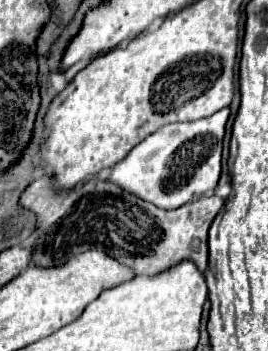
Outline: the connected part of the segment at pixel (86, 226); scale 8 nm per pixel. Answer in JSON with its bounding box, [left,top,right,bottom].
[19,177,223,277]

